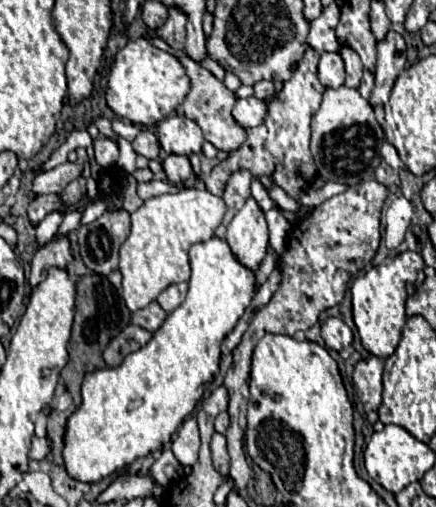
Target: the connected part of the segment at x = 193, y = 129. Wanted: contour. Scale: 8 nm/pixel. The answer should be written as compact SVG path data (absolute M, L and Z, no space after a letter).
M177 114L167 116L157 124L157 138L167 154L185 154L185 156L201 152L201 146L205 142L201 128L193 120Z

